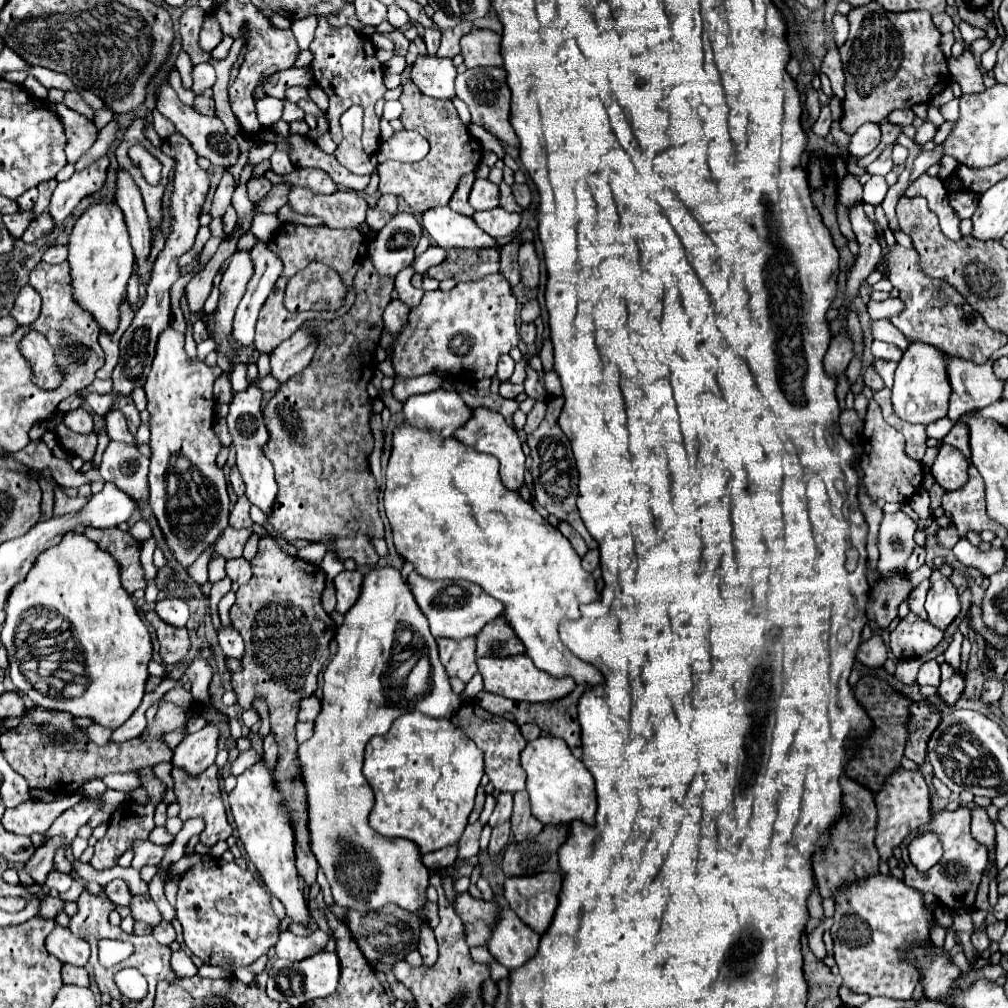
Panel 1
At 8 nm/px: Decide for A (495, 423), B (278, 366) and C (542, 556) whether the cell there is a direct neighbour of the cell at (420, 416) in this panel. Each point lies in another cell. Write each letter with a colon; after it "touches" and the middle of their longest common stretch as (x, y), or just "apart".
A: touches (463, 423)
B: apart
C: touches (427, 429)

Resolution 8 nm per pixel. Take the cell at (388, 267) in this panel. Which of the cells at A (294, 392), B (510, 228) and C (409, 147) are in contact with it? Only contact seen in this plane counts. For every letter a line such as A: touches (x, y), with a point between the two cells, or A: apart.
A: touches (377, 271)
B: apart
C: apart

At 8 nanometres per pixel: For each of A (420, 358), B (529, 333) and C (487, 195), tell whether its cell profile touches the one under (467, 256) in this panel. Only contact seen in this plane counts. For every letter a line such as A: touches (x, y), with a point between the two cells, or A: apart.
A: touches (479, 279)
B: apart
C: apart

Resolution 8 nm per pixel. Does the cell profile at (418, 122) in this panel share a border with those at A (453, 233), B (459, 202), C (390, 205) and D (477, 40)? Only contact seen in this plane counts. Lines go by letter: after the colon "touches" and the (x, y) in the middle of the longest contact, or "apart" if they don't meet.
A: touches (433, 206)
B: touches (457, 185)
C: touches (391, 194)
D: apart

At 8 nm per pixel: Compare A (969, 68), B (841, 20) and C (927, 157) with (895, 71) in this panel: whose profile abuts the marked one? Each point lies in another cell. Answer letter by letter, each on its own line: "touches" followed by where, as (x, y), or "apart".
A: touches (948, 69)
B: touches (848, 31)
C: apart

